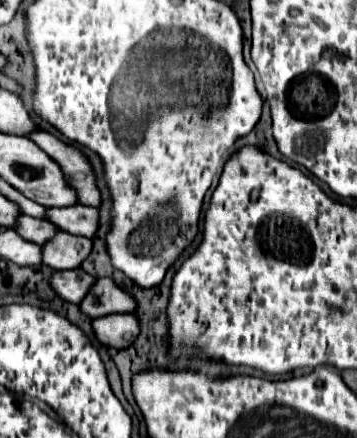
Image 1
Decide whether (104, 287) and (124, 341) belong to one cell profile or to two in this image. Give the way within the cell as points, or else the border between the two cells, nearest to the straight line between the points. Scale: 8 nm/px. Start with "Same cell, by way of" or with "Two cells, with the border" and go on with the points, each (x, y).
Two cells, with the border (92, 319), (101, 318), (101, 316), (108, 316), (109, 314), (133, 313)

